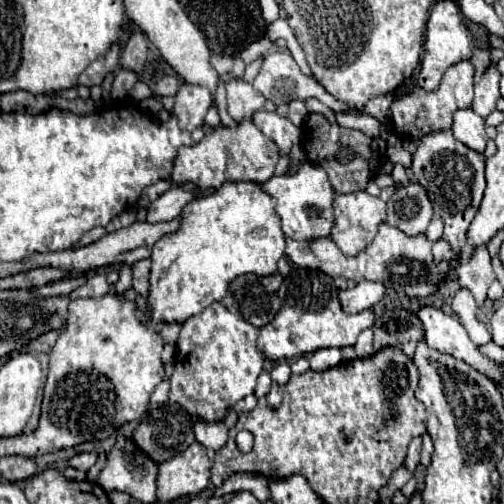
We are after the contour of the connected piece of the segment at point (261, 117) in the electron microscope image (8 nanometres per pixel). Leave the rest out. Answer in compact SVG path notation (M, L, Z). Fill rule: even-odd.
M256 111L252 117L254 125L268 135L272 141L276 141L276 145L280 147L280 153L288 153L292 149L292 145L296 145L300 141L300 129L288 119L288 117L280 117L276 111Z

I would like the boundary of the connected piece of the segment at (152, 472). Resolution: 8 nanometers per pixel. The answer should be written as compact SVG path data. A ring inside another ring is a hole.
M108 455L98 483L110 491L124 491L140 503L156 501L158 465L144 455Z

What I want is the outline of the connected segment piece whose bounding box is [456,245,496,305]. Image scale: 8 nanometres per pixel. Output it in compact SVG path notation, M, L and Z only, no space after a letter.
M486 245L476 247L472 251L470 261L458 263L456 273L458 273L460 285L466 287L466 289L470 289L472 295L474 295L474 299L476 299L476 303L482 305L486 301L486 291L488 291L490 283L496 279L488 247Z

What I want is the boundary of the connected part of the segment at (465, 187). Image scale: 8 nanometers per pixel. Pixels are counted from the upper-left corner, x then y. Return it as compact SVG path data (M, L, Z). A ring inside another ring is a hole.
M450 129L432 131L420 139L412 159L412 171L418 183L424 185L424 189L428 191L434 207L434 215L444 219L444 239L452 245L456 253L460 253L460 249L466 243L468 227L480 207L486 189L484 155L468 149L464 143L454 139Z

